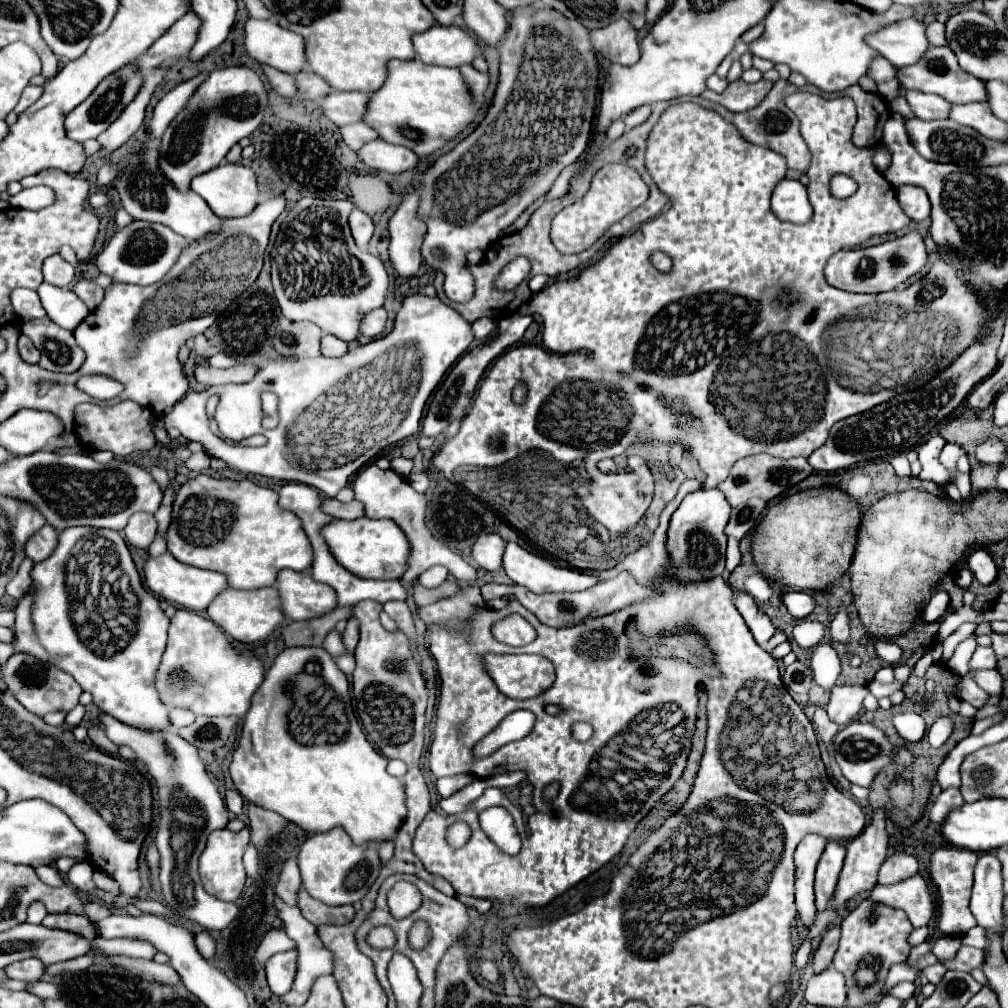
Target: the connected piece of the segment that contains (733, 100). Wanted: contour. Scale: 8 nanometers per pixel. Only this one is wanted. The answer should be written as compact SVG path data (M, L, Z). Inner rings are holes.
M738 79L738 81L730 83L724 93L714 93L714 91L706 89L702 93L702 97L724 105L728 111L742 113L742 111L758 107L762 103L762 99L766 97L766 93L772 89L772 85L774 83L764 81L764 79L760 79L758 83L752 83L752 85L748 85L742 79Z

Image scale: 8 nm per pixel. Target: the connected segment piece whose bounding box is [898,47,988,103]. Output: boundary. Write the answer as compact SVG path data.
M930 47L928 53L918 63L898 69L898 81L906 89L936 93L936 95L948 99L950 103L974 103L974 101L986 101L988 99L984 81L962 71L962 67L958 65L958 59L950 47Z

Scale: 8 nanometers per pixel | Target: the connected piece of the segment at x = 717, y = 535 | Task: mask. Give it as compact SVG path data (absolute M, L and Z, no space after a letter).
M698 489L684 497L684 501L670 519L666 535L666 547L670 557L666 577L680 579L682 583L698 583L722 575L726 553L724 527L730 517L730 509L732 507L728 505L720 489Z

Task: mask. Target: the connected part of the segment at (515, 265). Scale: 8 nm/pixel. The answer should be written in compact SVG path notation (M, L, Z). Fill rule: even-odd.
M518 257L500 271L494 279L494 287L500 291L512 290L530 275L530 263L524 257Z

